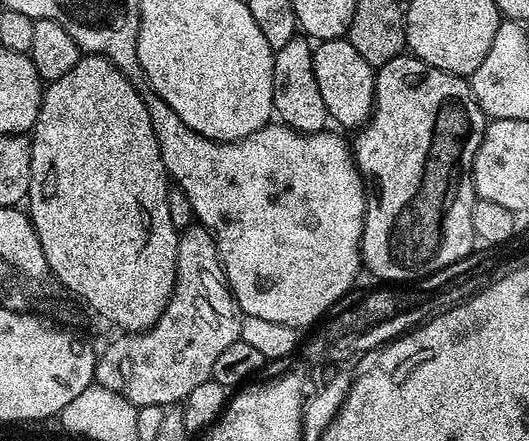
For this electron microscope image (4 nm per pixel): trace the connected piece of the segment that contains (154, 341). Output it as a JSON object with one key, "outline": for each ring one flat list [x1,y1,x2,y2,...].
{"outline":[[189,226,179,237,175,288,171,300,167,302,167,308,149,330,120,334,120,339,113,340,101,351,95,365,95,383,125,397,137,409,145,405,157,405,166,409,182,404,183,400,189,397,189,393,197,389,197,385,211,378,217,357,221,357,221,353,225,353,229,345,240,342,239,334,244,318,242,309,233,297,231,286,227,284,215,239,207,232,206,227]]}

